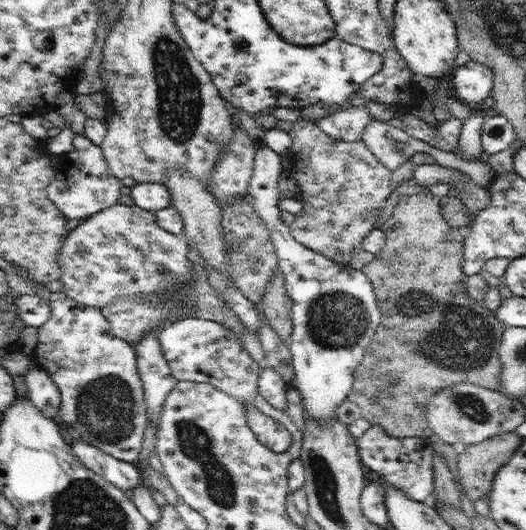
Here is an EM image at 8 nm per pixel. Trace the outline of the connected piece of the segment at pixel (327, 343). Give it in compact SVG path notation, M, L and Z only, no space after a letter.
M266 146L257 149L248 193L253 195L256 211L264 225L267 225L271 231L271 241L273 241L278 257L278 267L283 272L284 287L293 304L294 328L288 348L292 353L292 364L294 365L294 386L303 398L302 404L304 408L307 408L307 412L320 425L324 425L336 413L338 405L348 397L349 392L353 389L355 368L365 357L369 342L379 327L381 309L372 282L365 272L350 267L348 263L331 261L327 256L305 247L291 236L286 224L280 221L278 198L282 194L278 189L278 180L283 171L285 170L282 168L280 155L277 152Z

